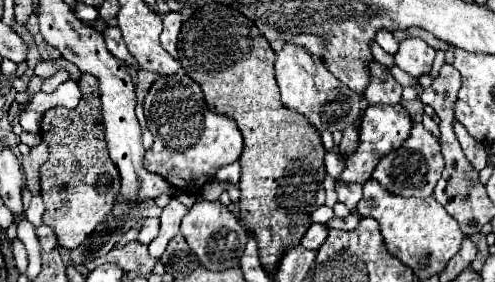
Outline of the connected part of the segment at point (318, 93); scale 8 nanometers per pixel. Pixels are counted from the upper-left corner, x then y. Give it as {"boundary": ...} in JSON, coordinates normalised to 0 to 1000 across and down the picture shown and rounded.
{"boundary":[[[580,149],[556,206],[556,284],[568,319],[568,362],[576,383],[612,404],[636,461],[697,461],[713,440],[729,397],[729,340],[693,305],[665,248],[657,248],[648,206],[624,191],[612,163]]]}

